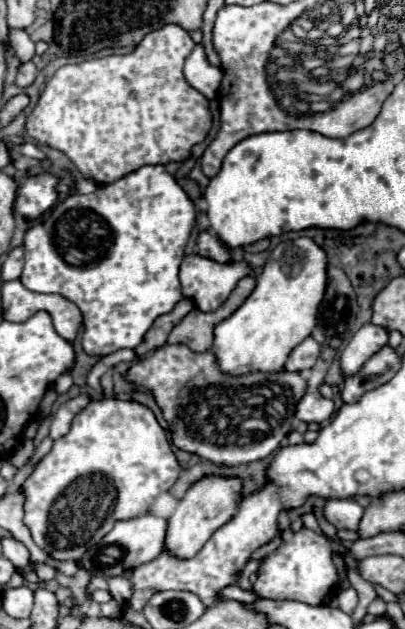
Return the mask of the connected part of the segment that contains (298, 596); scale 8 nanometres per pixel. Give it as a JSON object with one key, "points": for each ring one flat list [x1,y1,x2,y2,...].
{"points":[[289,511,279,513,277,525,281,531,281,545,261,559,253,593,265,599,291,599,307,605,323,605,323,599,333,593,339,581,339,573,333,565,331,541,323,533,315,533,307,527,301,527,297,533,291,531]]}

